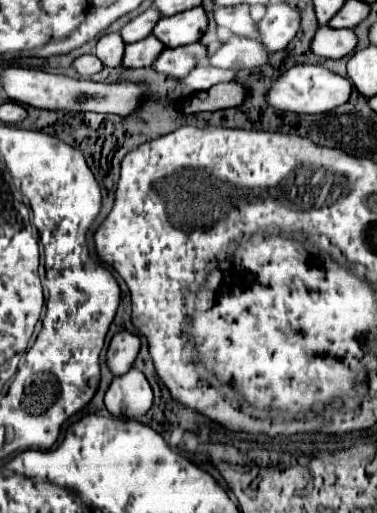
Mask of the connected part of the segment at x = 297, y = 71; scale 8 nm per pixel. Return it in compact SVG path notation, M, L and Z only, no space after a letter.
M293 66L283 72L277 80L271 82L267 90L267 102L283 112L299 112L299 114L321 114L329 112L349 100L351 82L339 74L329 72L323 66Z

